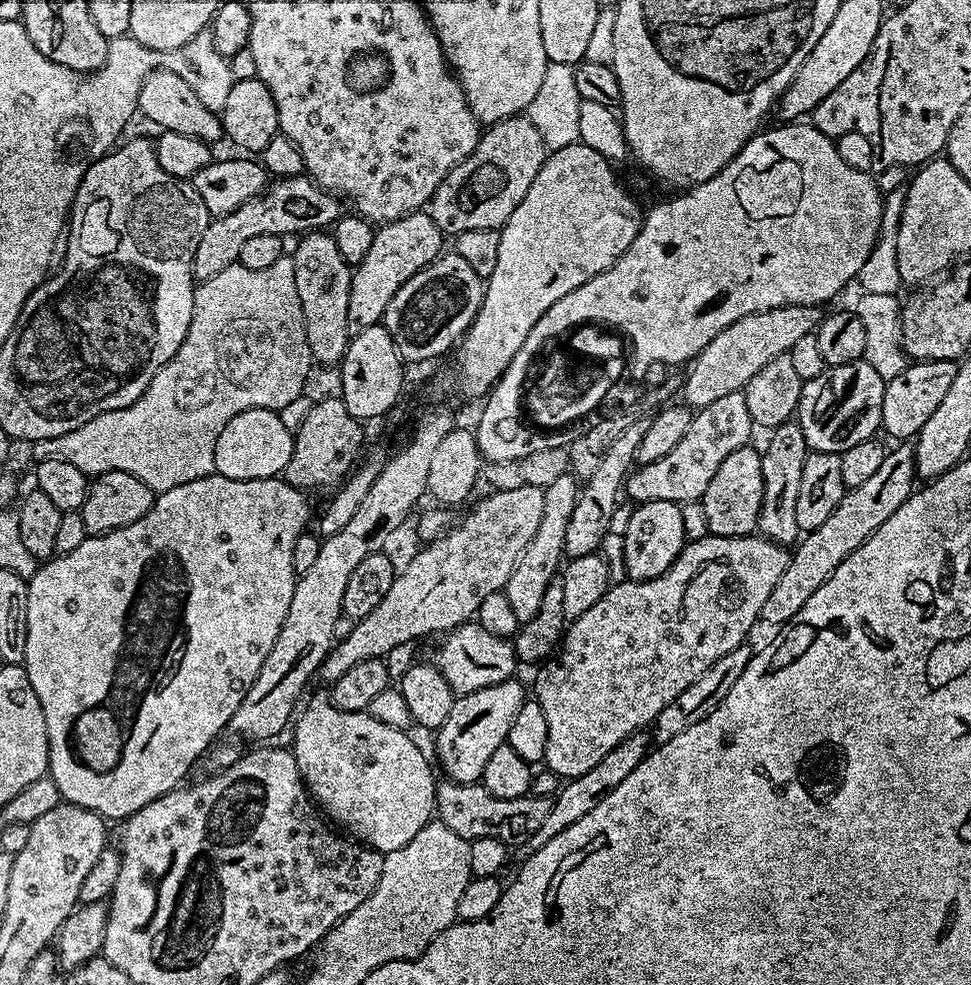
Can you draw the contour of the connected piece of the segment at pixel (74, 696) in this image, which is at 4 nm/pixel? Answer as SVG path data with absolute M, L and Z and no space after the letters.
M215 474L203 476L159 493L152 508L138 522L100 536L90 534L82 546L57 554L37 567L28 581L26 658L22 667L28 671L46 718L48 772L67 803L97 812L109 821L123 821L177 787L192 763L211 746L212 739L227 729L234 710L246 698L246 690L258 678L258 670L262 670L262 662L266 662L266 654L270 654L270 646L274 646L274 638L278 638L278 630L286 622L290 598L294 598L298 579L292 568L294 538L309 527L308 500L304 496L307 495L301 489L290 486L283 478L231 480Z

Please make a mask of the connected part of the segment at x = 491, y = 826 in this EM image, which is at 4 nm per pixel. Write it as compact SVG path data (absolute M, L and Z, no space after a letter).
M444 778L436 785L435 815L439 823L450 826L454 834L469 842L477 836L498 838L503 844L519 846L525 844L542 826L546 814L550 814L552 800L549 797L529 794L522 798L494 798L484 788L483 783L453 784Z

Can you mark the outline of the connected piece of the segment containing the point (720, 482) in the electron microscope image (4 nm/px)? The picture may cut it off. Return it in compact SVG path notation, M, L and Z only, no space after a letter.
M745 446L734 450L722 466L718 466L718 474L710 478L710 486L706 486L702 497L708 531L713 536L746 536L757 531L762 506L762 462L761 453Z

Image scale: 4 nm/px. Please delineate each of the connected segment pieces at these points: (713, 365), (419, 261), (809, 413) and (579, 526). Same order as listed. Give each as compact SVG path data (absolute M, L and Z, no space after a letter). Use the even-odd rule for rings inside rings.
M787 304L771 308L765 312L755 312L749 316L738 318L726 330L722 330L691 361L692 369L682 380L683 403L693 410L710 406L717 398L725 394L734 394L766 366L766 362L778 358L778 354L792 351L798 338L806 338L806 334L814 331L822 319L822 312L815 304ZM684 396L684 397L683 397Z
M427 211L412 212L389 224L381 224L374 231L374 242L370 242L370 250L366 250L366 258L355 265L350 286L350 310L348 311L348 331L355 334L363 328L369 328L383 321L386 306L390 306L390 298L398 294L398 290L418 270L422 270L437 256L445 251L445 233L430 218Z
M864 359L843 366L825 367L817 378L805 381L799 396L796 423L808 448L839 455L855 443L871 439L881 427L885 386L886 381Z
M647 419L635 420L614 438L610 450L602 454L602 463L594 470L594 474L586 481L577 494L577 501L574 502L574 510L571 511L570 520L566 525L566 538L564 544L565 553L569 557L585 556L591 552L599 553L603 538L613 527L612 519L616 516L616 507L622 500L622 485L627 481L633 471L636 461L636 451L642 438L646 435L649 426Z

